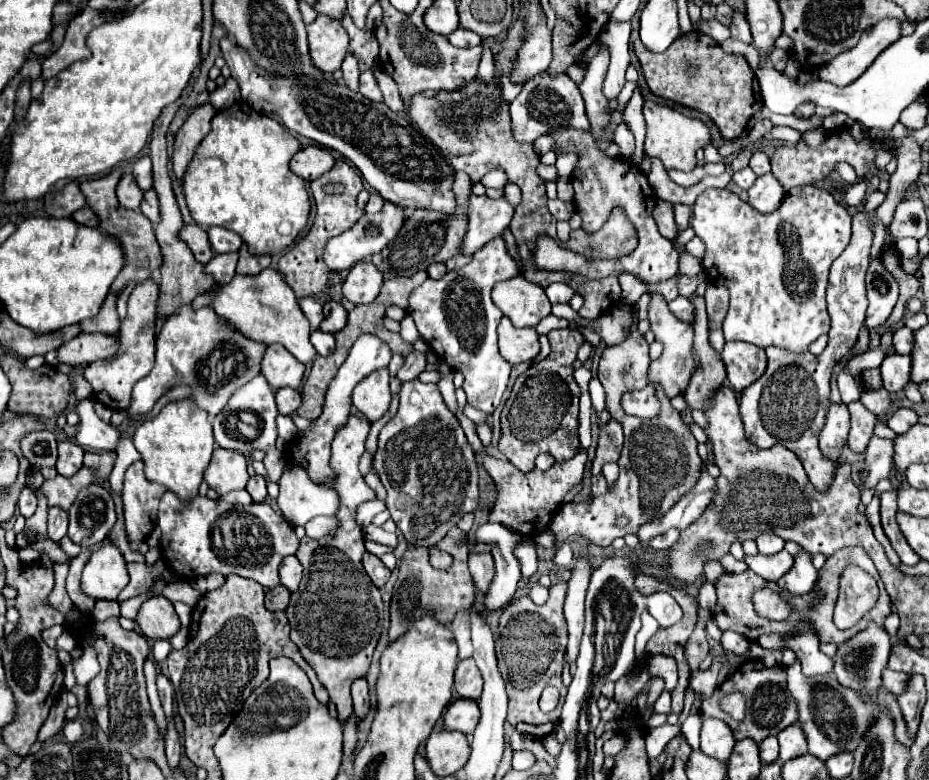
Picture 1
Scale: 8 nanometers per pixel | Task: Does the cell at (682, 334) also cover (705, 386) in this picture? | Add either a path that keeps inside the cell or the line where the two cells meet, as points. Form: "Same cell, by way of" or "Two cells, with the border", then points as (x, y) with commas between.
Two cells, with the border (683, 394), (689, 385), (691, 374), (696, 368), (696, 362), (692, 355), (694, 338), (692, 324)

